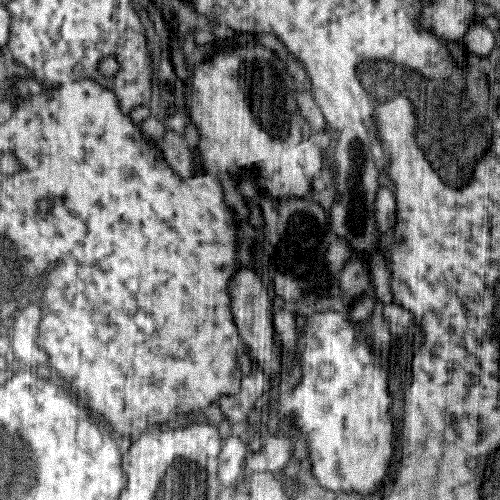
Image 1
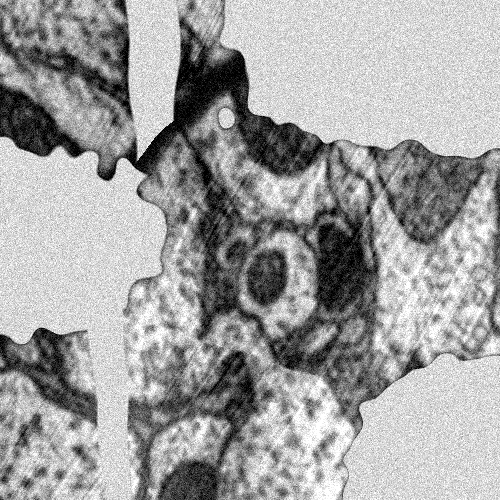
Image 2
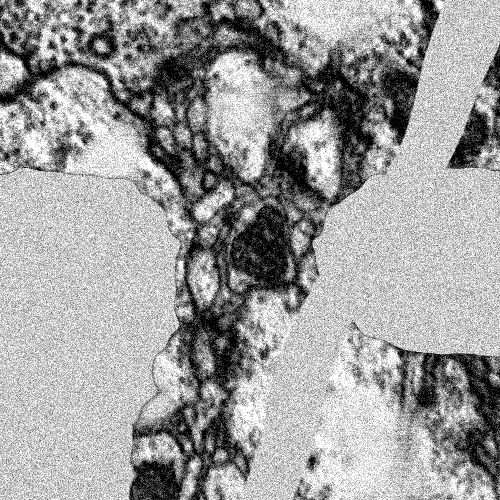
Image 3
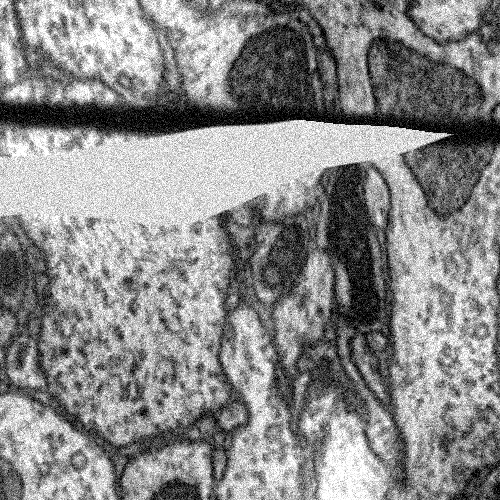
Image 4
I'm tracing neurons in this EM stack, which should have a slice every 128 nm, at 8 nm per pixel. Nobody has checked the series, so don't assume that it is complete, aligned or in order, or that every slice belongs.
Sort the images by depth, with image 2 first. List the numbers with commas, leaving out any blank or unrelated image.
2, 4, 1, 3

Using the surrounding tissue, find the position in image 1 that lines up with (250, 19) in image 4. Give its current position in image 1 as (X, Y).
(240, 27)

